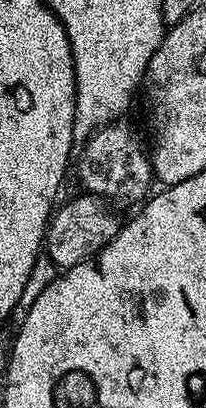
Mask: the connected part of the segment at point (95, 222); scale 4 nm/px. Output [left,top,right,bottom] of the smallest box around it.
[45,196,121,271]

